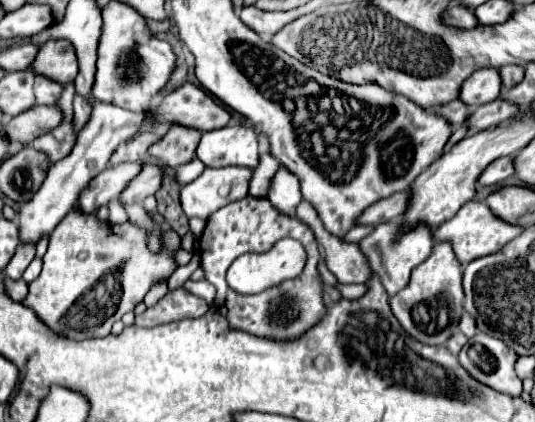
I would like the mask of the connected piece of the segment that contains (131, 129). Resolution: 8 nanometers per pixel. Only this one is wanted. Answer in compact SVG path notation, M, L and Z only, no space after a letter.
M94 103L88 125L84 125L84 129L78 133L76 145L72 147L68 157L52 165L46 181L36 191L34 199L22 205L20 215L18 215L20 239L24 243L36 243L44 233L52 233L56 225L64 219L64 215L76 205L80 191L90 183L92 177L96 177L100 171L108 167L110 155L116 151L120 143L128 141L140 131L144 119L146 119L146 113L134 113L134 111L128 111L110 103Z

